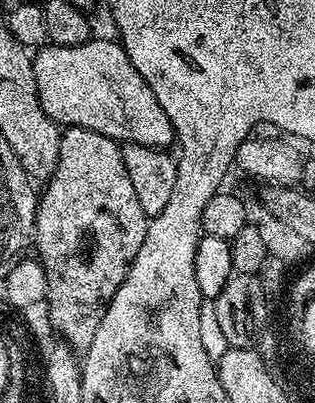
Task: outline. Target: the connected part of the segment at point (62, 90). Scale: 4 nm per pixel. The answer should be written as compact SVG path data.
M102 38L99 42L91 40L79 46L46 44L33 55L33 60L38 99L44 112L58 123L59 127L88 128L119 144L135 142L157 150L175 145L172 120L168 120L164 108L160 108L160 100L156 100L152 88L148 88L144 76L140 76L132 60L128 60L128 52L123 48L121 41L109 42L108 39Z

